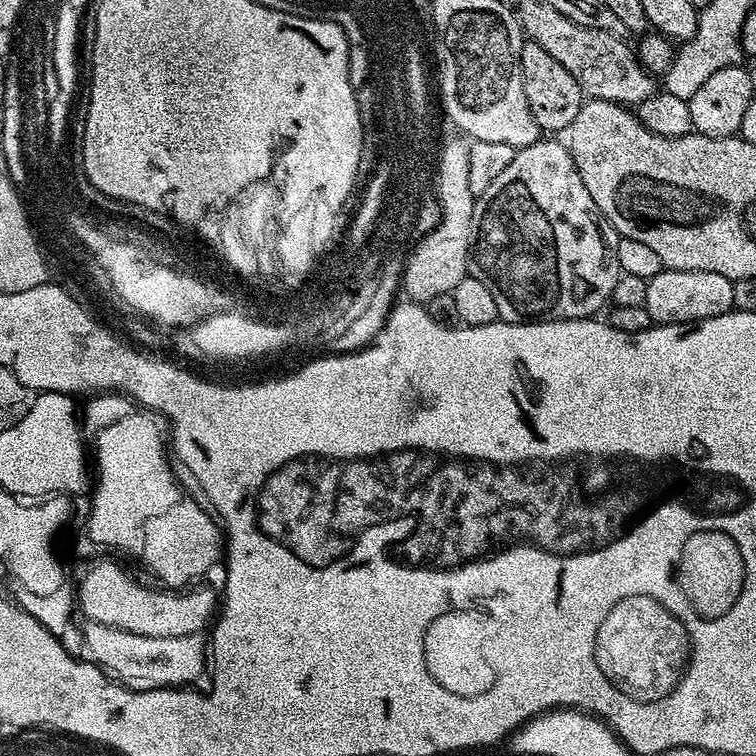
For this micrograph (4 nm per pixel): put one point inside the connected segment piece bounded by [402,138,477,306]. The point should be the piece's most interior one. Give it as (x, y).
(440, 260)

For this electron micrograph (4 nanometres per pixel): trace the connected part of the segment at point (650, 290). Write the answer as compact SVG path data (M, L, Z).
M665 268L648 280L644 309L650 314L653 325L694 324L697 320L714 318L733 311L734 283L722 274L710 270L674 270Z

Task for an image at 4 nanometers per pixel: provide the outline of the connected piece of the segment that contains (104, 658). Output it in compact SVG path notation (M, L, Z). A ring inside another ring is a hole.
M85 619L82 624L87 645L93 654L93 661L113 681L122 682L129 692L149 692L155 688L187 689L191 686L197 692L205 694L214 687L214 672L210 667L209 657L206 655L206 640L200 632L184 634L182 637L146 637L142 634L131 633L130 630L116 629L114 626L103 625Z

